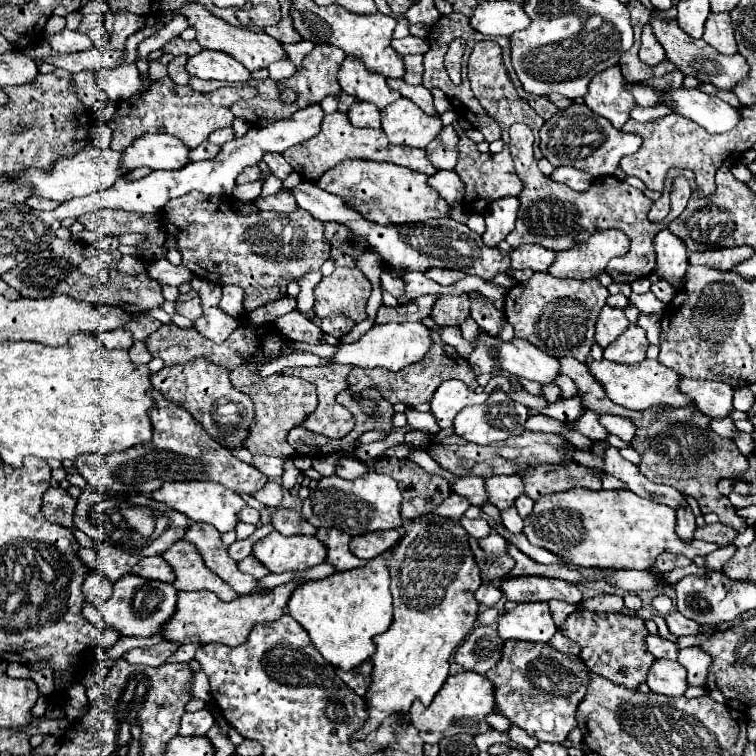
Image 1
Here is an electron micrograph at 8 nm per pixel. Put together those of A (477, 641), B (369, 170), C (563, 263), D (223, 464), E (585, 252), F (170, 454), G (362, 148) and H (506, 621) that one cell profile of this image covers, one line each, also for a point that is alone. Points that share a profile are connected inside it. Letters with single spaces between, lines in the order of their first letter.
A
B
C E
D F
G
H

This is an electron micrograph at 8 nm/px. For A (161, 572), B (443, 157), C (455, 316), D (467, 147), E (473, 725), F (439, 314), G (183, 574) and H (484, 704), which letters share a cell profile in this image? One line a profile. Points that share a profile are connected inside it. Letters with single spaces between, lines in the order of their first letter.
A
B
C F
D
E H
G

